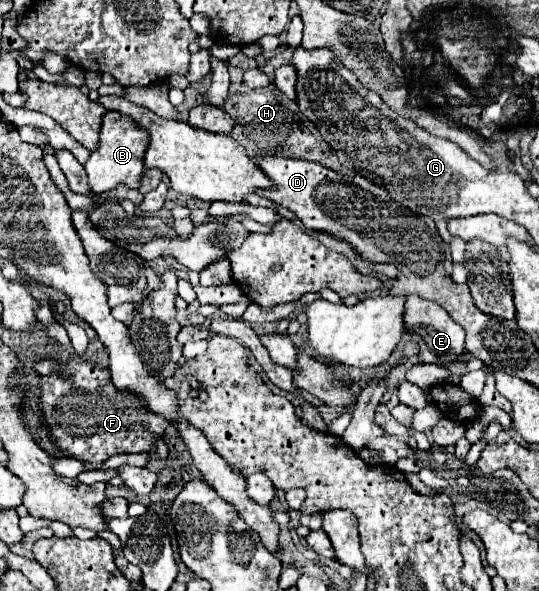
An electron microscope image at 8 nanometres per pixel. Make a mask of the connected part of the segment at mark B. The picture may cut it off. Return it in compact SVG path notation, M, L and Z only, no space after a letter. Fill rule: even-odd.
M106 112L102 128L100 128L100 150L90 154L90 160L84 164L88 174L90 190L96 194L114 190L118 184L128 184L130 188L138 188L140 176L144 174L144 152L148 148L150 136L136 122L120 112Z

